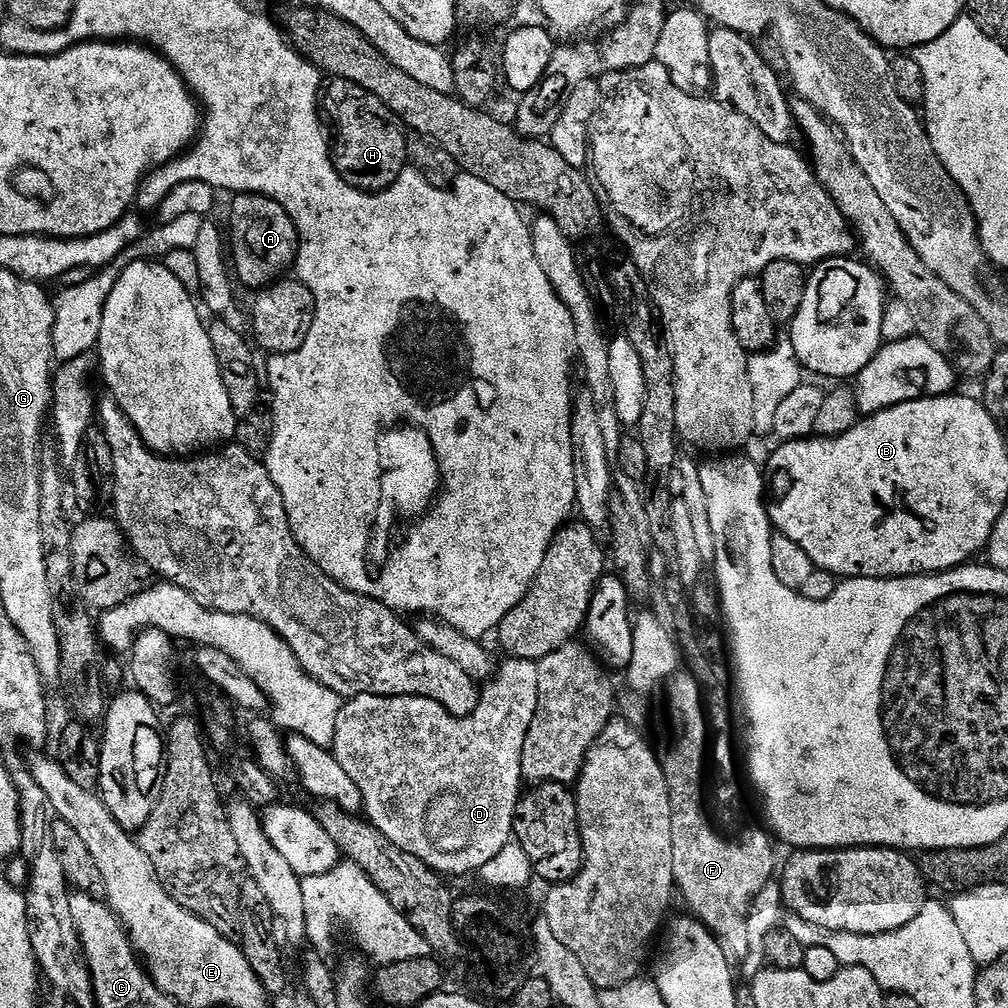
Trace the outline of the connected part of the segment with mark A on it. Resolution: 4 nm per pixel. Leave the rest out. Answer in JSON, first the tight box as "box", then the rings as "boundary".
{"box":[230,192,298,290],"boundary":[[[242,192],[235,197],[236,220],[232,224],[232,236],[230,232],[230,260],[234,265],[234,276],[251,290],[263,290],[270,284],[275,284],[277,280],[285,275],[284,272],[293,267],[296,262],[298,251],[298,237],[296,234],[296,224],[290,218],[288,211],[280,205],[274,198],[265,196],[262,192]]]}

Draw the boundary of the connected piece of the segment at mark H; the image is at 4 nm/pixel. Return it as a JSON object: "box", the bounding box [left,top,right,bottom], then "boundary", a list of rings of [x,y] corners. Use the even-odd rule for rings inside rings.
{"box":[322,79,410,192],"boundary":[[[333,79],[331,83],[332,88],[325,87],[322,92],[322,112],[325,117],[332,116],[336,123],[334,159],[340,177],[361,192],[383,192],[396,183],[410,164],[405,125],[396,113],[364,88],[348,80]]]}

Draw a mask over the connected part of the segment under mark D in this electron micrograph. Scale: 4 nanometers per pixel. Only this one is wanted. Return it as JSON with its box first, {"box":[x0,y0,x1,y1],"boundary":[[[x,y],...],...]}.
{"box":[330,658,540,877],"boundary":[[[508,658],[505,661],[501,668],[499,665],[495,675],[483,685],[478,706],[470,716],[452,716],[438,702],[421,696],[376,696],[369,690],[351,697],[340,709],[335,740],[330,746],[330,751],[342,766],[342,770],[346,770],[350,778],[354,778],[354,782],[364,796],[366,816],[372,825],[382,830],[382,834],[386,834],[386,838],[390,838],[394,846],[406,850],[406,854],[414,854],[414,858],[431,864],[435,872],[447,874],[449,877],[450,875],[460,876],[463,872],[479,873],[480,868],[486,866],[486,862],[490,862],[490,858],[494,858],[498,850],[505,848],[513,839],[512,827],[516,821],[516,808],[520,804],[522,795],[522,787],[520,788],[520,784],[522,785],[522,752],[540,705],[540,691],[538,690],[540,665],[534,660]]]}

